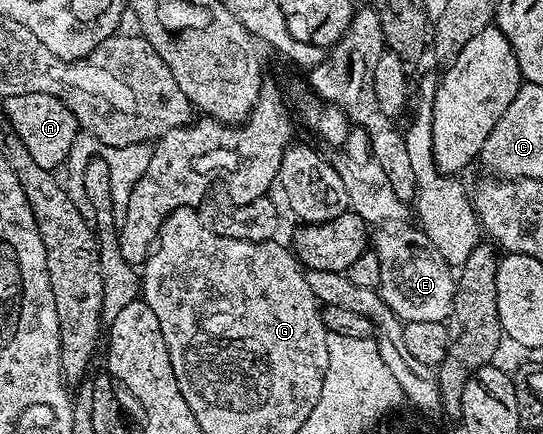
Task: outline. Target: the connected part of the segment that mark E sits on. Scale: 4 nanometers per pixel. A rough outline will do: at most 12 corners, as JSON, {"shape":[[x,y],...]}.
{"shape":[[422,229],[373,235],[380,298],[403,323],[445,323],[453,267]]}

